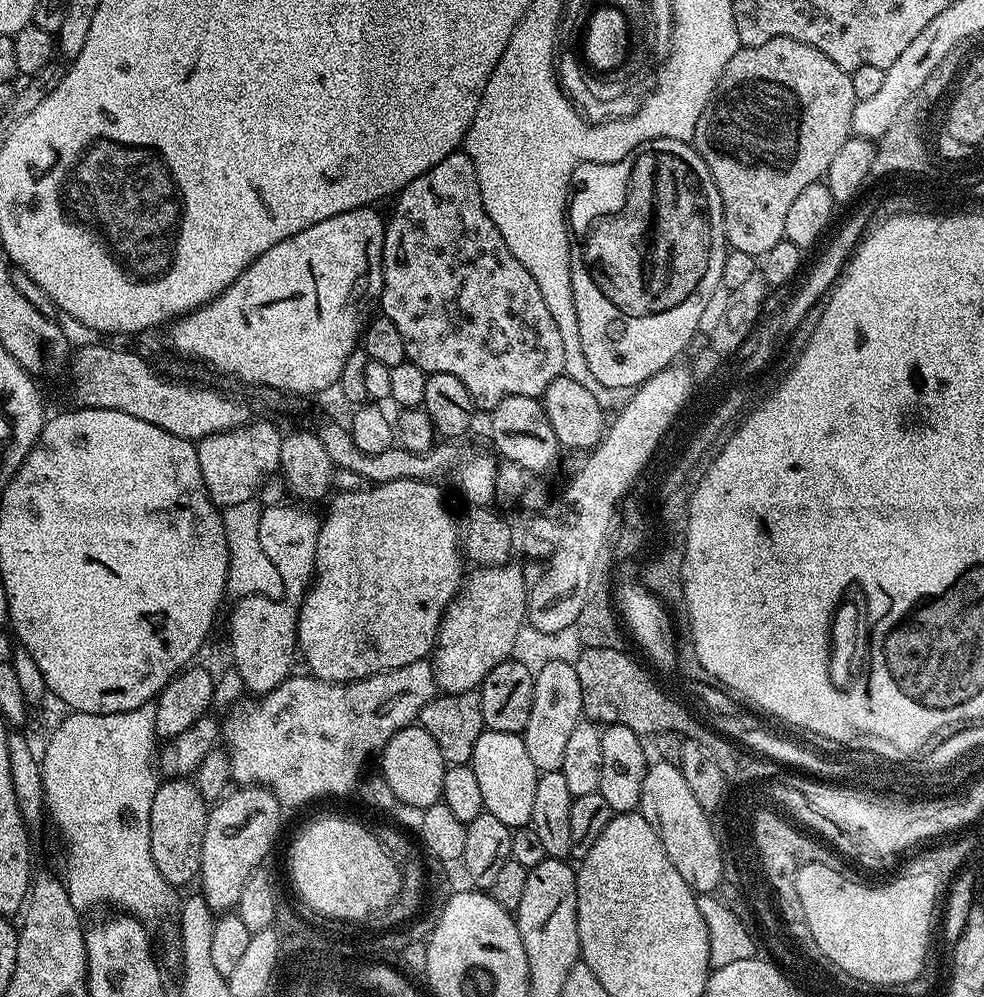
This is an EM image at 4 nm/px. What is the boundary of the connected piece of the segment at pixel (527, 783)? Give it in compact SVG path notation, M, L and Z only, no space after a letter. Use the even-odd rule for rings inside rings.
M483 732L474 742L474 754L471 758L471 766L478 777L478 787L482 789L482 802L484 811L494 814L498 822L506 822L508 828L521 828L524 824L531 824L532 811L534 810L534 786L538 775L534 761L526 751L526 742L523 735L515 732Z

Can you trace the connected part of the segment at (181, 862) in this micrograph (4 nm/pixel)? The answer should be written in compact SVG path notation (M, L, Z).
M168 778L157 783L156 793L150 802L150 854L154 858L154 866L158 866L158 874L162 874L166 883L179 886L188 884L191 880L193 883L199 877L202 842L206 838L209 811L209 801L202 798L198 786L191 779Z

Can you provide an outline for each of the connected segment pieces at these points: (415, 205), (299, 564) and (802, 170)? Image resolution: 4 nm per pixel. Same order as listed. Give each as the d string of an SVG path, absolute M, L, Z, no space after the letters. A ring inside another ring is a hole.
M463 150L451 152L446 158L442 158L442 162L438 162L433 168L410 181L406 187L401 188L395 200L396 209L393 210L392 217L387 217L384 230L384 285L380 291L378 308L382 315L394 322L394 326L398 326L398 334L402 334L408 360L417 364L423 372L454 374L454 378L459 378L462 386L470 390L470 398L477 409L491 410L508 395L543 397L550 382L564 375L562 334L558 334L558 326L554 326L554 318L550 318L550 309L542 299L542 290L538 290L538 282L534 282L530 270L526 270L526 266L522 266L522 262L518 262L518 258L510 254L510 246L506 246L502 234L498 234L494 222L490 222L482 206L482 194L476 181L474 162L468 157L468 153Z
M268 508L261 516L259 513L260 545L282 578L284 596L289 605L299 606L304 601L304 594L314 579L319 533L320 520L300 508Z
M775 36L770 38L770 42L762 42L762 46L753 48L742 46L734 54L734 58L730 58L706 110L702 110L702 118L698 118L698 126L694 130L691 143L702 158L702 162L706 162L714 178L714 186L718 186L718 194L722 198L722 210L724 211L724 238L731 251L763 258L777 242L784 239L786 213L790 210L790 205L798 199L798 194L802 194L802 190L806 190L806 186L823 181L827 177L830 162L834 162L838 150L842 150L842 146L853 135L852 115L856 101L854 82L847 70L830 62L830 58L822 54L822 50L801 40L795 40L789 36Z

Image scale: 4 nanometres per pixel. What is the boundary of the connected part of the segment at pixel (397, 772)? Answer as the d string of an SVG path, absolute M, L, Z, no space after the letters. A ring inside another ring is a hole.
M409 726L398 730L394 738L382 749L379 757L382 774L386 782L390 782L390 790L394 790L397 801L401 805L409 804L415 810L423 810L441 803L442 778L446 767L442 758L442 750L438 750L438 742L430 738L430 734L419 726Z

